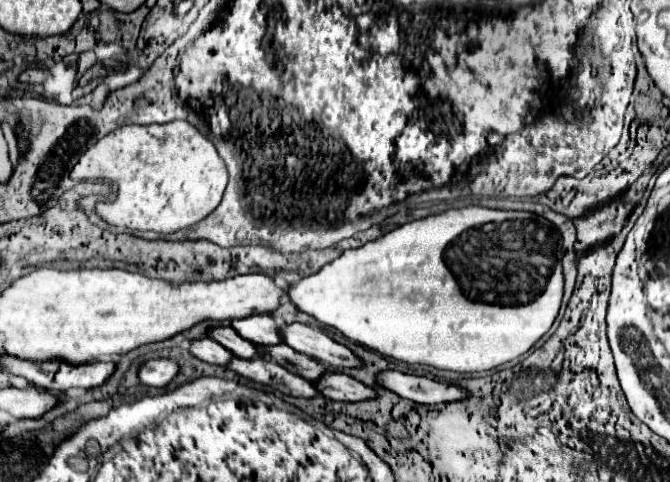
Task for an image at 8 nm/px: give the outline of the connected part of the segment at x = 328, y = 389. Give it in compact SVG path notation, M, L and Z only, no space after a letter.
M327 373L323 375L323 383L315 383L317 389L333 401L363 401L363 399L377 399L377 391L349 375Z

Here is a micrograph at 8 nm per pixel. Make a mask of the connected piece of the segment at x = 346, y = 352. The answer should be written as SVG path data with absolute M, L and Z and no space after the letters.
M291 323L289 327L285 327L283 341L289 347L293 347L295 351L313 355L313 359L319 359L325 365L343 367L343 369L351 369L351 367L361 369L363 367L363 361L351 349L347 349L345 345L327 337L321 329L313 329L303 323Z

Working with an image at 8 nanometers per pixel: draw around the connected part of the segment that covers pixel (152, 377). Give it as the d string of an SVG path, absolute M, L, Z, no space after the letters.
M153 359L141 367L139 379L143 385L149 385L149 387L167 387L177 373L179 373L179 365L175 361Z

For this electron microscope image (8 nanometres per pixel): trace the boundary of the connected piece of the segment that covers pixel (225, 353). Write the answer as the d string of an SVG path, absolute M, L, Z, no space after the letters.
M205 337L205 339L199 339L199 341L193 341L189 351L201 359L201 361L207 361L207 363L215 363L215 365L221 365L221 367L227 367L229 361L233 359L233 353L229 349L225 349L221 343L217 343L215 339L211 337Z

